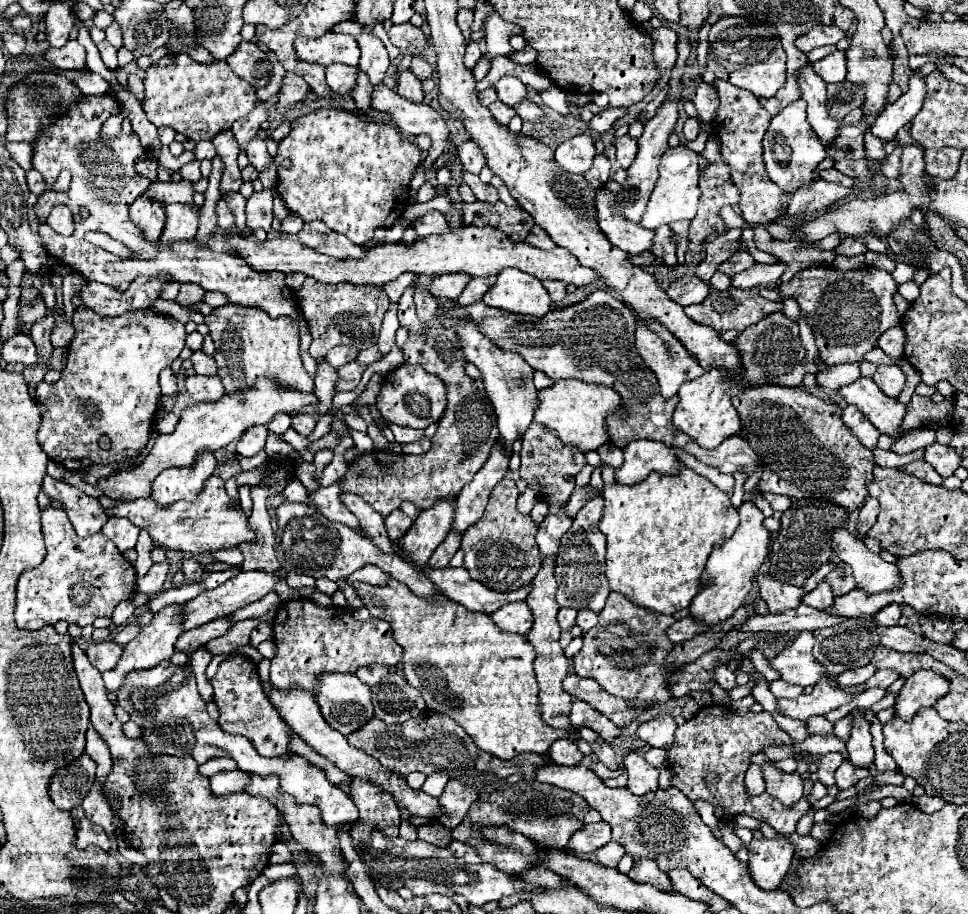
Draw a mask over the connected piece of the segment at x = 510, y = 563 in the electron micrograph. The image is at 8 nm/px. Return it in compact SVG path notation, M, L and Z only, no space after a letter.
M506 476L494 486L484 516L462 536L460 548L464 550L464 568L470 572L470 578L496 592L516 590L532 582L540 570L540 552L536 550L534 540L538 526L530 516L524 516L516 510L516 500L516 482Z

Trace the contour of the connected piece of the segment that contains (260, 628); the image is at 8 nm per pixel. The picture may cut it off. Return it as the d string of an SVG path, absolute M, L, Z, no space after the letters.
M258 624L254 630L252 630L252 634L250 634L250 644L248 646L252 646L252 648L258 648L258 644L262 644L264 640L270 640L272 638L272 626L270 624Z

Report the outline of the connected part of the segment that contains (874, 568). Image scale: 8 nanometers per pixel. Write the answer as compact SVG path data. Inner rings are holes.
M840 528L832 534L832 550L836 556L850 564L854 570L856 588L864 590L866 594L876 592L890 592L900 588L902 574L898 566L880 558L880 554L870 552L862 540L856 540L848 534L846 528Z

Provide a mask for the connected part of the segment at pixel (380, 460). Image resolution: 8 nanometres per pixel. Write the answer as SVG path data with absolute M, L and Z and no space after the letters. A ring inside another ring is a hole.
M414 286L406 288L404 294L398 300L398 320L400 320L402 326L408 328L409 332L409 340L401 347L401 350L404 352L404 358L406 358L408 364L420 364L426 372L432 372L432 374L440 376L446 382L446 386L448 386L448 406L446 406L446 412L444 412L442 420L438 422L438 430L432 436L432 448L428 452L414 456L414 454L396 454L396 452L390 452L390 450L378 450L378 452L372 450L372 452L360 454L354 462L350 462L348 472L338 480L342 492L358 494L372 508L376 508L382 516L388 516L404 500L414 502L418 506L418 510L428 510L440 500L456 498L456 494L462 490L462 486L466 486L474 478L474 474L484 466L484 462L488 460L490 450L492 450L492 446L496 444L496 438L498 438L496 414L492 410L492 404L488 402L486 396L478 396L478 388L472 386L472 378L466 376L466 372L464 372L466 358L464 358L464 352L460 350L460 342L458 342L456 334L452 334L452 330L446 330L444 326L440 326L438 320L431 321L431 325L418 322L412 296L414 296ZM422 335L428 336L429 341L423 341Z

